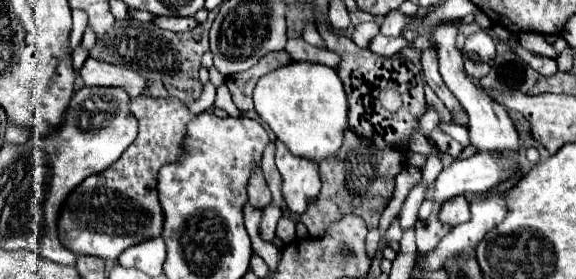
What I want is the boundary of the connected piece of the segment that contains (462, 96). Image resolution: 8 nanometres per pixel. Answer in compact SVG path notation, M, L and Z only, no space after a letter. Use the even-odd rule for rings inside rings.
M442 23L434 29L434 39L438 43L438 57L440 57L440 75L446 83L446 87L454 93L454 97L462 103L462 107L468 113L468 133L470 133L470 141L478 151L494 151L494 153L502 153L506 157L510 157L512 153L520 151L520 137L518 131L514 129L506 109L496 103L484 89L476 87L472 83L472 79L466 75L464 65L462 65L462 55L456 49L456 27L454 23Z

